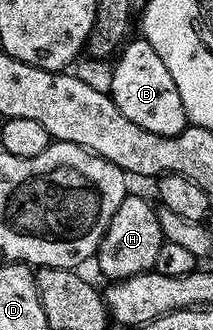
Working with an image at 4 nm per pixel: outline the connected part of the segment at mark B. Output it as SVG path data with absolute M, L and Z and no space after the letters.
M137 36L134 42L133 39L126 41L113 64L113 75L109 78L107 90L127 120L159 136L175 136L185 130L187 119L183 100L179 100L179 88L175 88L175 80L171 80L167 64L159 60L159 52L155 52L155 48L151 48L144 37Z

